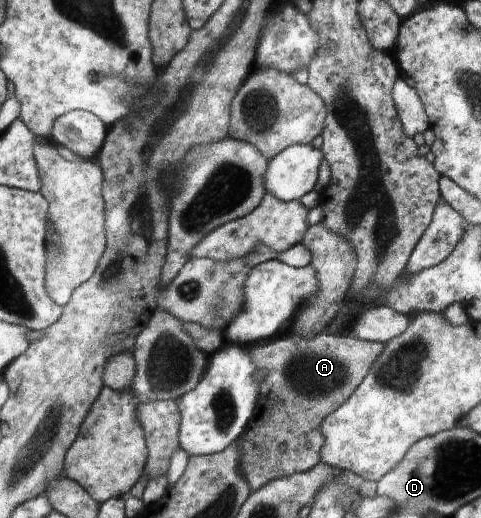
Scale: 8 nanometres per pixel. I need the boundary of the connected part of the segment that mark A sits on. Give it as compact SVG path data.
M325 332L313 335L310 339L276 335L269 341L246 346L248 352L252 354L252 360L260 366L260 372L264 374L263 386L261 386L264 398L257 404L247 430L238 439L241 443L239 464L252 493L273 479L311 471L321 462L320 452L325 440L321 432L323 420L339 408L360 386L386 346L386 343L363 340L355 335L344 333L335 335Z

